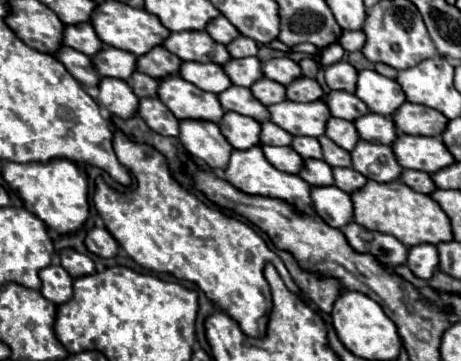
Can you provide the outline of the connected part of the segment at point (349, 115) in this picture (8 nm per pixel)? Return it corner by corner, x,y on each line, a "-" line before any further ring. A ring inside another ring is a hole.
330,90
326,94
324,102
326,102
328,110
330,110
330,116
334,116
334,118
354,122
356,118
368,114
366,104
360,98
356,98
354,94
344,92
344,90

